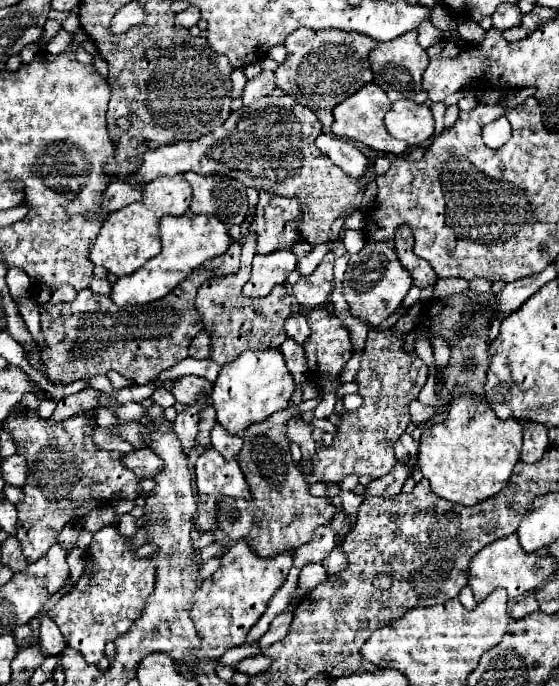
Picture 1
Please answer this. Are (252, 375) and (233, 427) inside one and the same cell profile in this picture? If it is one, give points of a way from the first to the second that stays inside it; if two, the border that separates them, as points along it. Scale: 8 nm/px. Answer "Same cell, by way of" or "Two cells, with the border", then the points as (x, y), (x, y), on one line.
Same cell, by way of (240, 386)

